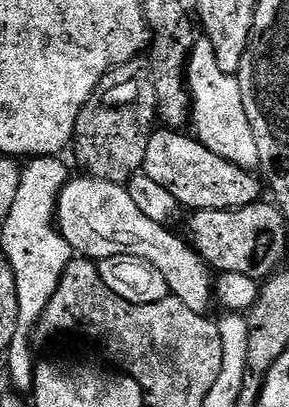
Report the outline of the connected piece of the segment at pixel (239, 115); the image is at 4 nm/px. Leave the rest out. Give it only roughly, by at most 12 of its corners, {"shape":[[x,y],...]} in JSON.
{"shape":[[195,40],[186,79],[198,140],[257,170],[240,83]]}

